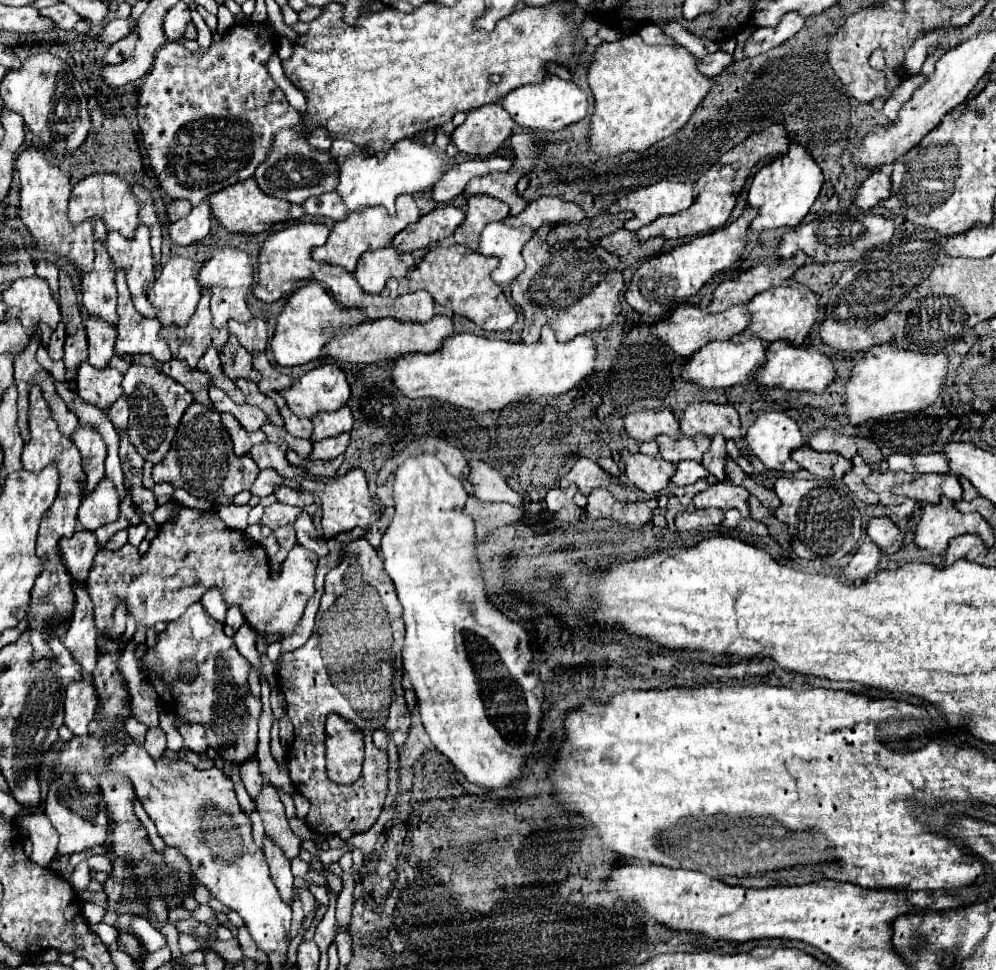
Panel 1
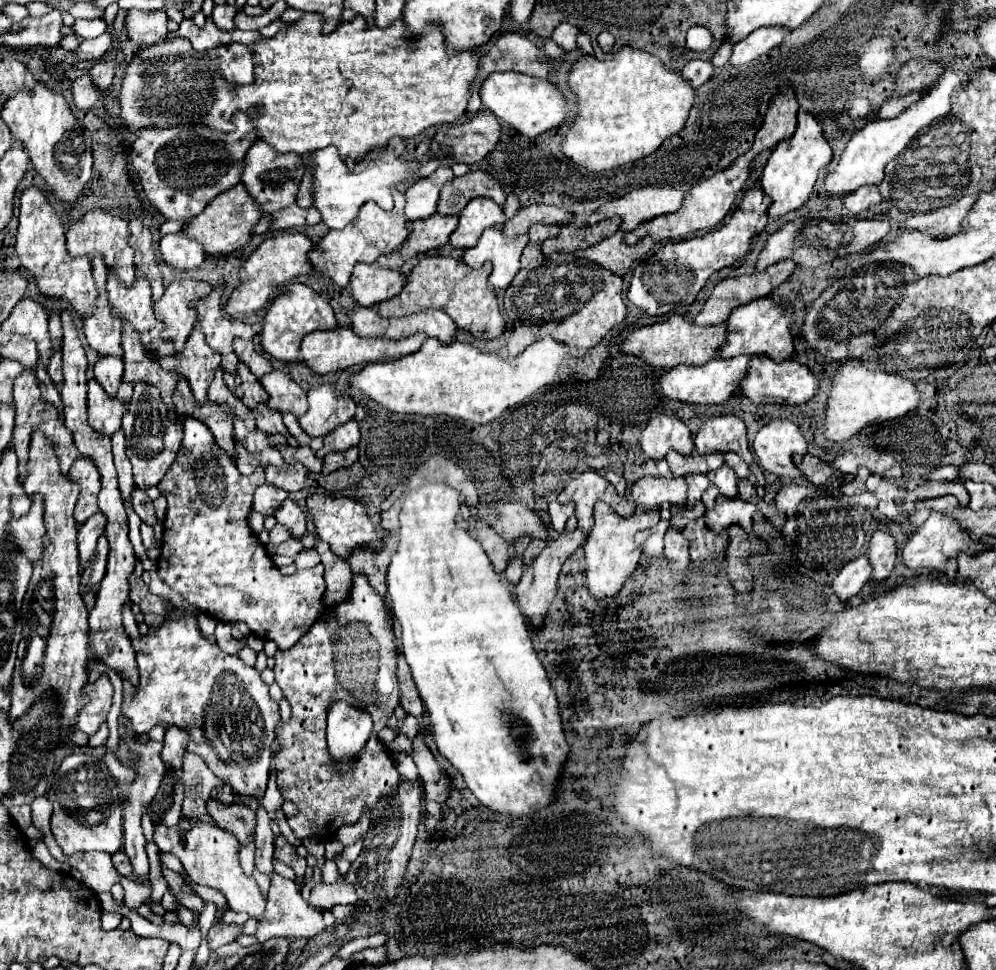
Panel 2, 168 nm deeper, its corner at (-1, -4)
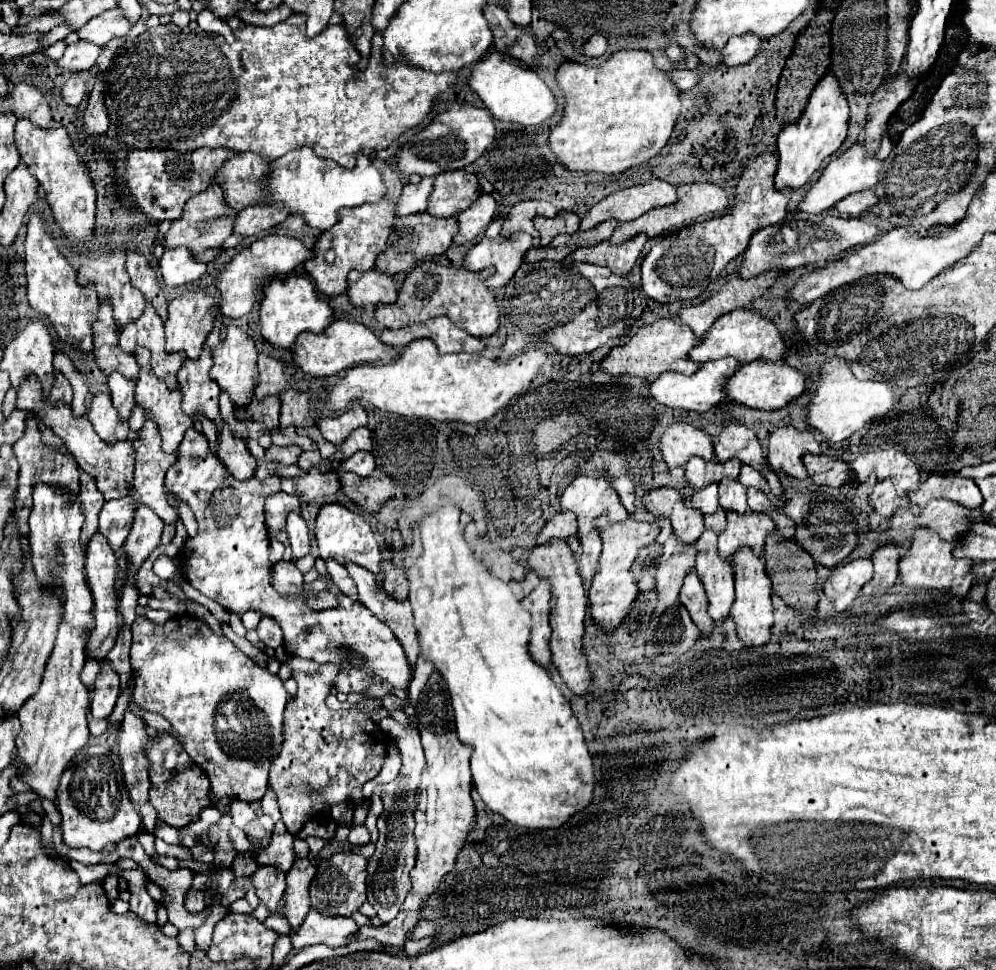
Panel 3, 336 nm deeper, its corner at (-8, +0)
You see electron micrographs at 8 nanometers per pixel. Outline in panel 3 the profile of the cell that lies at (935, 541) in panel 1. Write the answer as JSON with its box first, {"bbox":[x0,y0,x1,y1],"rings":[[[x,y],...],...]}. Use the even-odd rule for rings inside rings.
{"bbox":[899,527,975,593],"rings":[[[919,527],[913,533],[913,545],[907,551],[907,557],[899,561],[899,575],[901,575],[901,583],[907,585],[909,589],[941,589],[941,591],[955,591],[955,593],[963,593],[971,587],[973,579],[965,579],[967,575],[971,575],[971,567],[975,563],[971,563],[971,559],[955,559],[953,555],[955,543],[939,539],[939,535],[935,535],[935,531]]]}

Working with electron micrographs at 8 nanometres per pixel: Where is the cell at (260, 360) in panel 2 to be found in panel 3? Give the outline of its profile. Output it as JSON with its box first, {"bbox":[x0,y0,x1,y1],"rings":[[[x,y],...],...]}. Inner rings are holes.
{"bbox":[255,355,289,399],"rings":[[[259,355],[257,367],[259,367],[259,385],[255,387],[257,399],[261,399],[265,395],[277,395],[289,387],[281,361],[267,357],[267,355]]]}

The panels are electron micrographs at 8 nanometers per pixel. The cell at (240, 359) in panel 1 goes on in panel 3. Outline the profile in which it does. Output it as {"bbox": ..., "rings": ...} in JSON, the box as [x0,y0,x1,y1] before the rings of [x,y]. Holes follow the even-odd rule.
{"bbox":[241,395,279,429],"rings":[[[267,395],[263,399],[251,399],[251,403],[241,411],[243,417],[261,421],[267,425],[267,429],[273,429],[279,425],[279,395]]]}

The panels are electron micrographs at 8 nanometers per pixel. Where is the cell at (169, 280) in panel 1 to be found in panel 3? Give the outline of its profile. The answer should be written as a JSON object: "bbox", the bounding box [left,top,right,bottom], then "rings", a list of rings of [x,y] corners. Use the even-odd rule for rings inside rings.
{"bbox":[165,291,215,359],"rings":[[[187,291],[183,299],[173,299],[169,303],[169,317],[165,321],[165,341],[167,351],[185,351],[189,359],[197,359],[205,337],[215,327],[215,299],[205,291]]]}

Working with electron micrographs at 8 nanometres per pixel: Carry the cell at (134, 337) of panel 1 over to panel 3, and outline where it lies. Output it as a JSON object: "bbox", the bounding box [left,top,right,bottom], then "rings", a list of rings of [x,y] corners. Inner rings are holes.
{"bbox":[135,347,193,451],"rings":[[[137,347],[135,349],[135,357],[137,357],[137,365],[139,365],[139,379],[137,379],[137,387],[135,387],[135,401],[141,407],[145,407],[145,411],[149,411],[153,421],[159,425],[161,439],[163,439],[163,451],[177,451],[185,431],[189,427],[193,427],[193,419],[189,415],[185,415],[181,411],[181,407],[179,407],[179,403],[181,403],[179,389],[167,391],[165,383],[161,379],[157,379],[155,373],[151,371],[151,353],[145,347]]]}

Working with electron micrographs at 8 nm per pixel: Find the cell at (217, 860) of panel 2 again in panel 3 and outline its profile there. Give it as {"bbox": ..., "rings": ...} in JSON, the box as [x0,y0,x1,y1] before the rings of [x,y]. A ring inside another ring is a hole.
{"bbox":[155,827,179,845],"rings":[[[157,827],[155,835],[159,839],[163,839],[165,843],[171,843],[171,845],[179,843],[179,829],[177,827]]]}

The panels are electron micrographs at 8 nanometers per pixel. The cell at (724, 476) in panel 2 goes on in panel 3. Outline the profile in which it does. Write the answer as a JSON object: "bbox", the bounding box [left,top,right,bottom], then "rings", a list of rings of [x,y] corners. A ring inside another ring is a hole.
{"bbox":[719,479,747,511],"rings":[[[723,479],[723,483],[719,483],[719,505],[725,511],[747,511],[747,489],[739,479]]]}

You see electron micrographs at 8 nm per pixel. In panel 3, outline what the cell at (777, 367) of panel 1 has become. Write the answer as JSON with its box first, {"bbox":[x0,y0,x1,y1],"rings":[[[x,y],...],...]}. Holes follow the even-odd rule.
{"bbox":[725,359,805,409],"rings":[[[755,359],[747,365],[743,365],[725,385],[727,397],[743,403],[747,407],[755,407],[755,409],[781,409],[785,407],[789,401],[793,401],[795,397],[799,397],[805,391],[805,375],[797,369],[793,369],[791,365],[787,365],[785,361],[767,361],[767,359]]]}

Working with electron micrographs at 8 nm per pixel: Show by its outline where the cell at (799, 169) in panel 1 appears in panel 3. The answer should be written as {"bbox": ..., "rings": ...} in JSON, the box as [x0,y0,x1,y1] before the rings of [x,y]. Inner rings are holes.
{"bbox":[775,75,849,189],"rings":[[[825,75],[813,89],[807,101],[807,107],[799,117],[799,123],[789,123],[779,133],[779,139],[777,139],[779,165],[775,173],[775,187],[777,189],[803,187],[811,179],[811,175],[821,167],[823,159],[833,155],[845,141],[847,119],[849,119],[849,107],[847,107],[845,95],[839,89],[837,79],[833,75]]]}

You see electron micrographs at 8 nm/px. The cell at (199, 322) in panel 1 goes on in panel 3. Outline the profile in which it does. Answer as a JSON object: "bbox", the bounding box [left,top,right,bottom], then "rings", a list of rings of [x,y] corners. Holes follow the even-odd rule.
{"bbox":[177,347,221,423],"rings":[[[203,347],[199,359],[185,359],[177,379],[183,391],[183,401],[181,401],[183,411],[193,419],[199,413],[219,423],[221,419],[217,405],[219,385],[209,377],[211,367],[213,367],[211,349]]]}

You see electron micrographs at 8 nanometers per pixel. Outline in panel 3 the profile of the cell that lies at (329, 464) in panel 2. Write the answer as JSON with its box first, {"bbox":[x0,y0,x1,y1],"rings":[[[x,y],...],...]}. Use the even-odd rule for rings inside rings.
{"bbox":[339,451,375,477],"rings":[[[357,451],[339,465],[339,471],[353,471],[361,477],[367,477],[373,469],[375,469],[375,459],[369,451]]]}

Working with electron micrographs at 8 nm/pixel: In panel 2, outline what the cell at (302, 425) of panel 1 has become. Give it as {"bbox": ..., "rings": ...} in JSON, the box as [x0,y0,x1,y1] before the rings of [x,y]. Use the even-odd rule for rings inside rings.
{"bbox":[282,415,312,445],"rings":[[[282,415],[282,417],[284,417],[284,425],[286,425],[288,433],[290,433],[300,445],[312,445],[312,437],[308,437],[308,435],[302,431],[302,427],[300,427],[300,423],[298,423],[298,419],[296,419],[294,415]]]}

